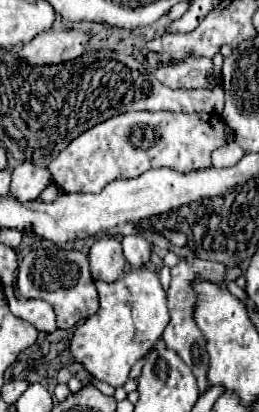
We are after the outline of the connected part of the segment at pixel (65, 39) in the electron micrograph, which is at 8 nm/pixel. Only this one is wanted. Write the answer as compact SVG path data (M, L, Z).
M45 31L25 43L17 55L29 65L59 65L65 61L77 59L85 47L89 37L81 31Z

